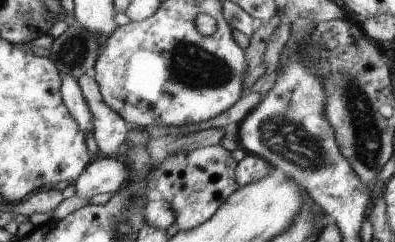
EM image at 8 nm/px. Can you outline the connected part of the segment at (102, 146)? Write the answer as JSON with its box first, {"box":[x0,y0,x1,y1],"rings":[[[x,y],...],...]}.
{"box":[77,68,133,156],"rings":[[[89,68],[77,78],[82,96],[92,115],[92,136],[96,142],[98,155],[118,156],[119,146],[125,141],[127,132],[133,124],[124,122],[111,108],[106,106],[94,80],[95,70]]]}

